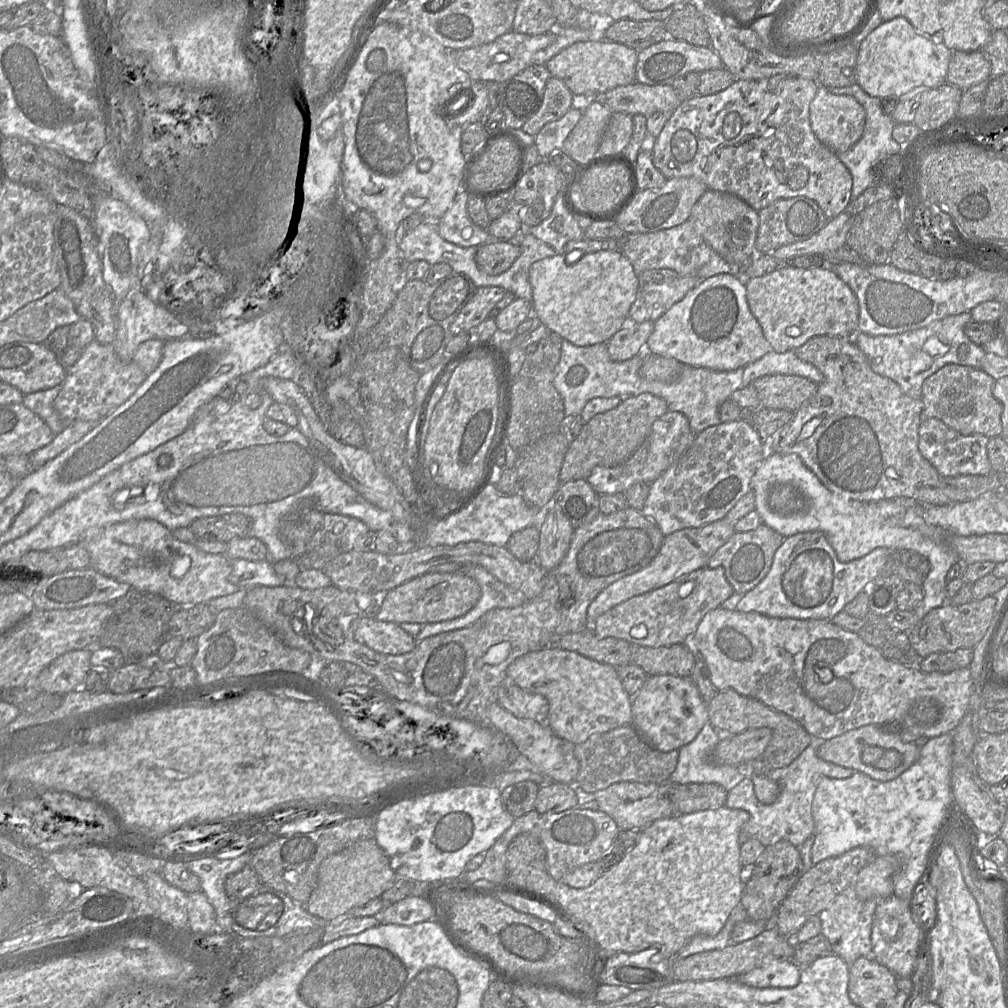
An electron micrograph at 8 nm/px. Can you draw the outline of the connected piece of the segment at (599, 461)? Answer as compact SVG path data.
M641 393L626 397L615 408L593 416L569 443L560 470L560 482L586 480L597 466L613 467L623 463L648 437L653 423L667 411L664 399L651 393Z

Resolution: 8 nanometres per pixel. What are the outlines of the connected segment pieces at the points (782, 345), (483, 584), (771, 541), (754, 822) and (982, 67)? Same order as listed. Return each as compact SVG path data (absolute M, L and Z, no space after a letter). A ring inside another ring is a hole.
M780 266L774 271L745 281L749 308L775 352L795 350L815 336L849 337L858 331L859 304L852 289L831 267L801 269Z
M478 565L460 566L465 575L474 579L481 588L481 596L476 605L461 617L435 623L424 624L415 637L417 642L443 632L466 628L478 621L485 613L496 608L514 608L526 602L519 591L499 581L485 568Z
M761 524L751 531L736 532L715 553L707 567L722 567L734 592L746 593L766 577L771 569L775 553L784 539L784 536L766 524Z
M812 737L809 746L790 765L782 769L775 769L769 774L768 777L776 780L781 787L780 795L774 803L766 805L760 802L754 790L754 782L747 776L728 792L725 806L730 809L742 809L750 814L749 820L741 830L741 843L753 838L766 847L779 841L788 841L800 847L814 834L815 822L812 805L820 780L824 777L845 779L856 772L851 768L819 758L818 749L825 741L822 738Z
M981 50L952 52L946 83L966 91L990 77L992 60Z

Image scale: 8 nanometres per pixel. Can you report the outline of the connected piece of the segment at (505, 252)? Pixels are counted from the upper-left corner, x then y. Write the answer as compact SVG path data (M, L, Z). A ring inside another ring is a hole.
M508 241L488 242L477 248L476 263L489 275L506 271L521 253L521 247Z

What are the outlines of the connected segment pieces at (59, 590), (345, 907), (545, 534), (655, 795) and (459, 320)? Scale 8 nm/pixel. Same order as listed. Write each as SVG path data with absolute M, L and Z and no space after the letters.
M92 567L67 569L42 578L38 582L32 582L32 589L29 591L29 598L37 610L73 609L91 604L112 604L132 589L129 584L105 576Z
M374 838L357 841L327 857L318 870L318 881L305 909L325 922L337 921L355 906L380 898L397 878L389 858Z
M553 499L537 512L533 526L540 534L535 561L550 571L566 555L575 529Z
M618 782L594 793L599 811L610 816L619 830L643 829L657 820L675 815L673 805L666 795L666 785L639 782Z
M497 286L477 287L473 297L461 309L450 325L452 335L467 332L490 316L496 303L505 295L505 290Z

